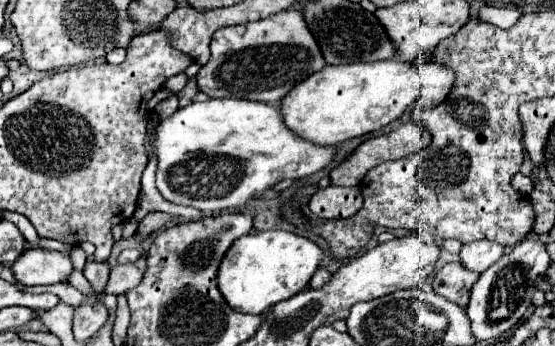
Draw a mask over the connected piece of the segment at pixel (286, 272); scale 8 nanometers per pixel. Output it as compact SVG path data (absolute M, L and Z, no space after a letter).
M250 232L238 238L226 252L224 262L218 268L218 288L234 310L262 314L274 304L308 288L308 282L322 266L322 260L324 250L316 242L294 232Z

